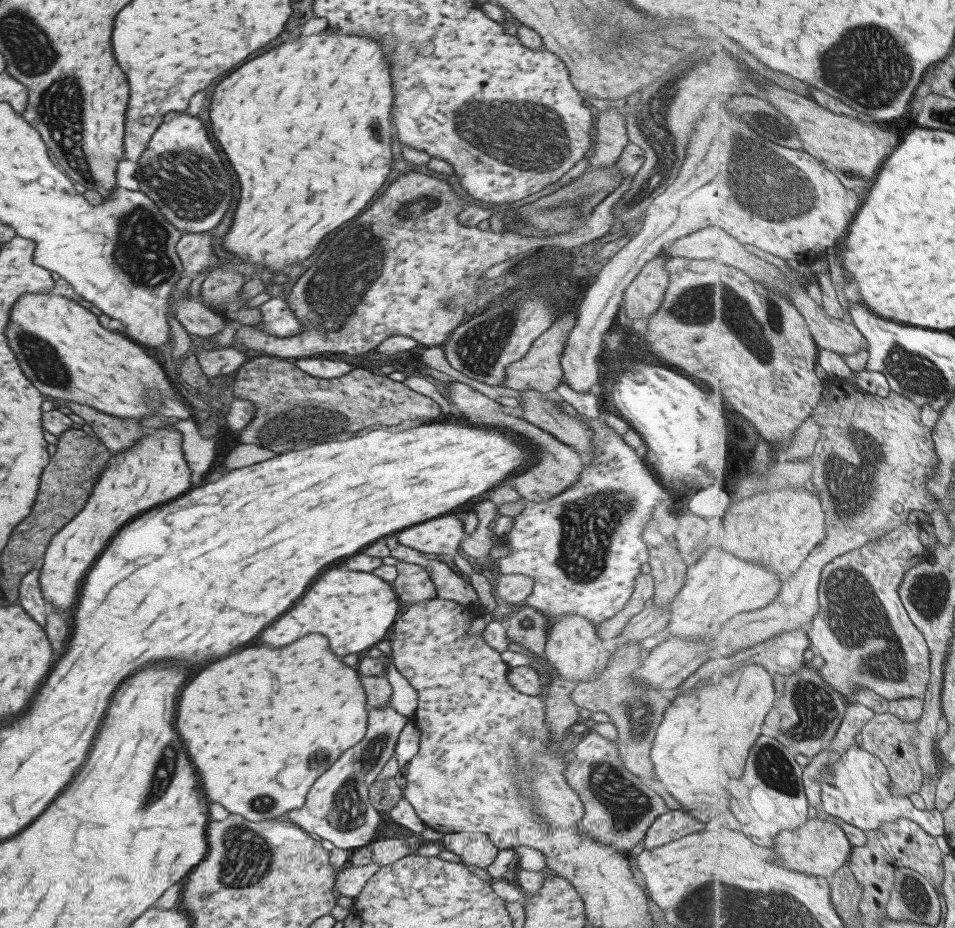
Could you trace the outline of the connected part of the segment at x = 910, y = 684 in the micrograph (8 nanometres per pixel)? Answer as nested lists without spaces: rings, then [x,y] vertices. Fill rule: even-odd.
[[[904,523],[863,548],[844,554],[833,564],[826,565],[820,586],[822,609],[807,629],[818,654],[826,659],[825,667],[821,670],[822,676],[846,696],[857,688],[867,687],[888,701],[927,698],[933,675],[931,648],[925,634],[912,621],[900,592],[908,571],[930,559],[928,548],[918,538],[918,532],[922,532],[921,526],[920,523]]]

